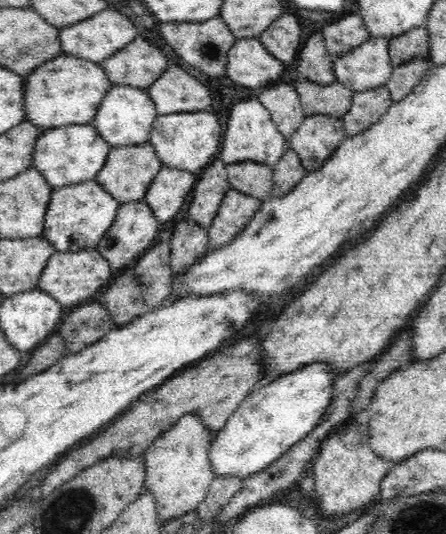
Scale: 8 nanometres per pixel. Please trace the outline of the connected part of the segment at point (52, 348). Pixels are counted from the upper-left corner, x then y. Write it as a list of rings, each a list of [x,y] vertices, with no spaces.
[[[51,335],[42,344],[37,346],[37,349],[34,349],[29,365],[21,369],[19,377],[25,380],[31,377],[31,375],[42,373],[49,369],[57,359],[67,355],[67,353],[65,340],[60,335]]]

